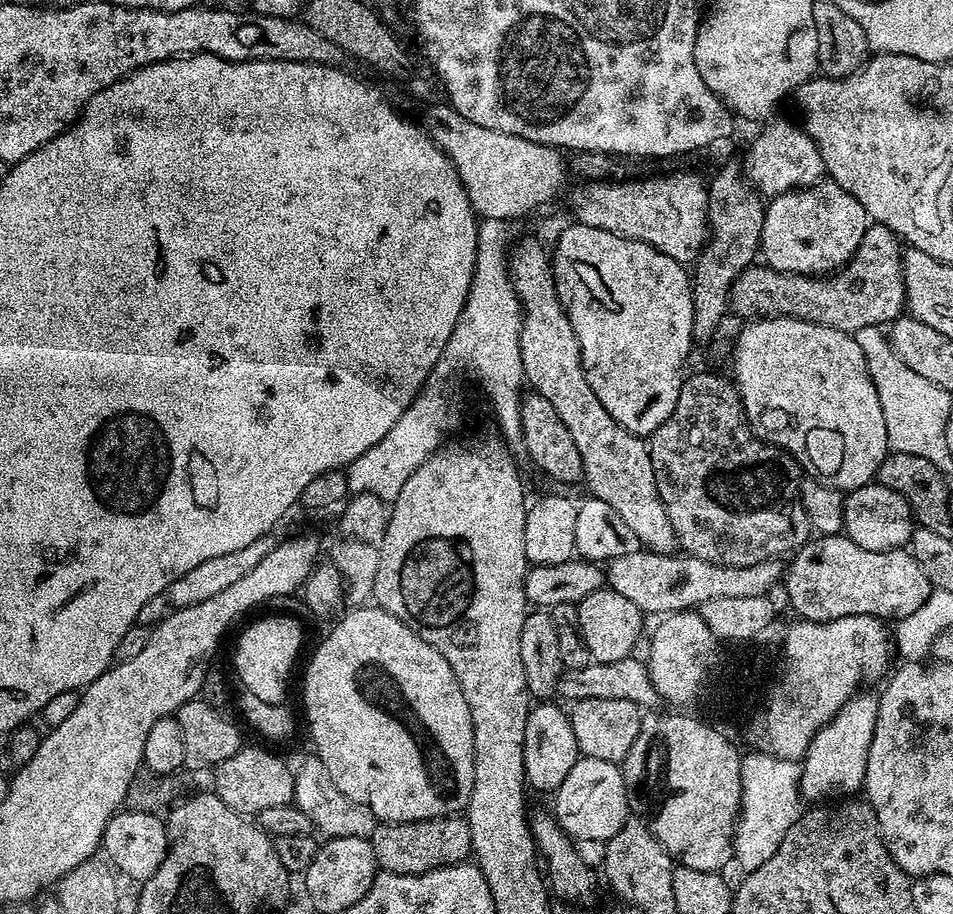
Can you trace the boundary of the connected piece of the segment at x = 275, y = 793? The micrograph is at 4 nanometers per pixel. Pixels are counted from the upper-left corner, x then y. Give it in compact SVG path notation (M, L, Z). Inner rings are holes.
M241 746L238 754L226 758L226 762L217 764L214 769L216 795L226 802L235 812L241 814L259 814L262 810L270 810L274 806L293 803L294 772L280 756L267 752L264 748L248 748Z

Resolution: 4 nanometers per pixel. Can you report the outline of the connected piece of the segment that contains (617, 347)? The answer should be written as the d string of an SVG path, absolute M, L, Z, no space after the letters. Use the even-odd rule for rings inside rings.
M569 223L554 241L551 253L556 293L578 338L580 361L590 390L606 406L606 414L641 438L651 437L674 414L686 379L684 359L694 349L692 280L685 265L641 240L629 240L594 226Z

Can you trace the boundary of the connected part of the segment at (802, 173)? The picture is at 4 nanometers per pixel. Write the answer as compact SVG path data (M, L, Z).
M775 120L761 127L765 128L748 152L748 168L746 164L747 179L764 198L780 196L794 188L807 188L825 175L822 158L803 127L799 123L791 124L788 120Z

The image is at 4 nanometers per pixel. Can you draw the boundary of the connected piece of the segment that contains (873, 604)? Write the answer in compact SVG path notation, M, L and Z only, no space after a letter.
M845 534L817 535L799 545L792 558L786 564L782 588L788 591L788 600L800 620L825 624L828 620L866 614L895 622L914 614L934 591L922 566L903 547L885 552L864 550Z

